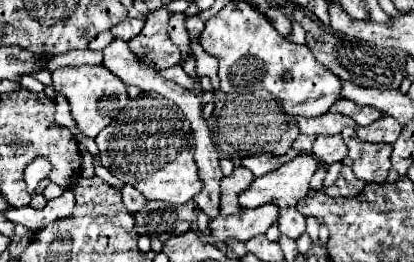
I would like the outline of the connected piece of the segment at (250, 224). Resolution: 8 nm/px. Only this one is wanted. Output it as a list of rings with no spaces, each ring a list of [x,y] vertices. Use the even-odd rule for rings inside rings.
[[[263,205],[257,209],[241,209],[235,215],[229,217],[215,217],[209,223],[209,235],[215,241],[225,241],[229,237],[235,237],[239,241],[247,241],[249,237],[255,237],[259,233],[265,233],[271,223],[277,221],[279,209],[275,205]]]

